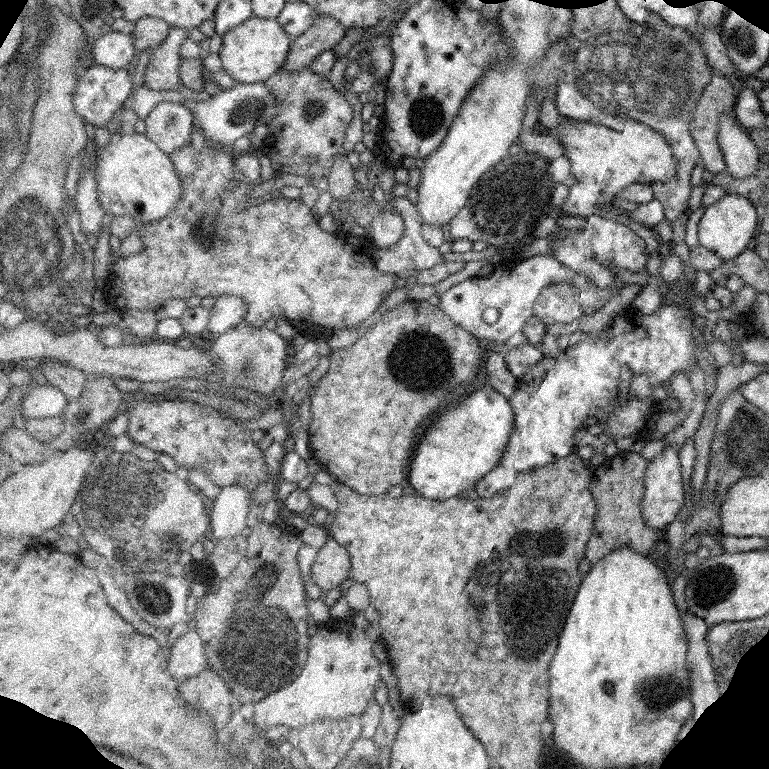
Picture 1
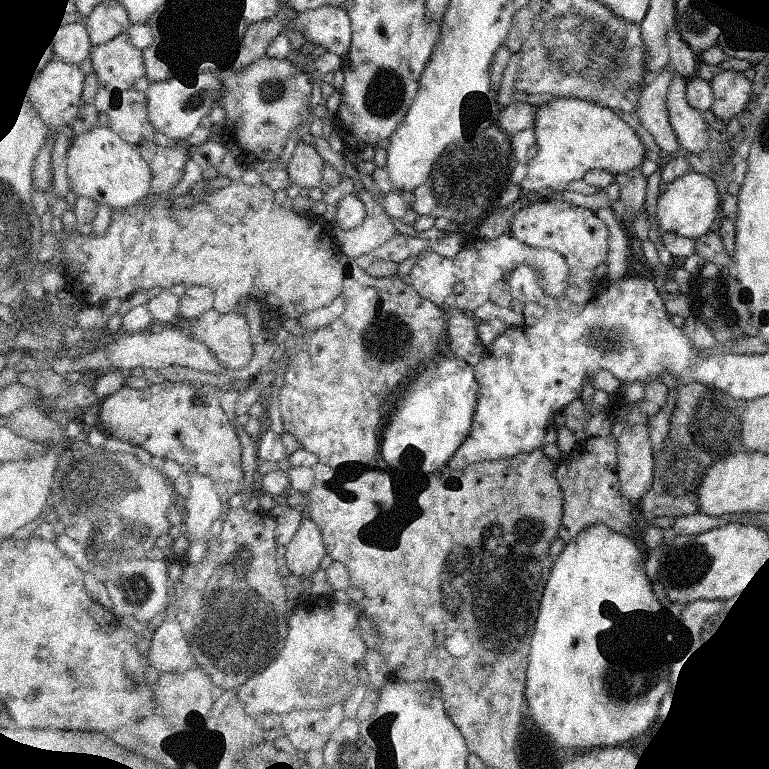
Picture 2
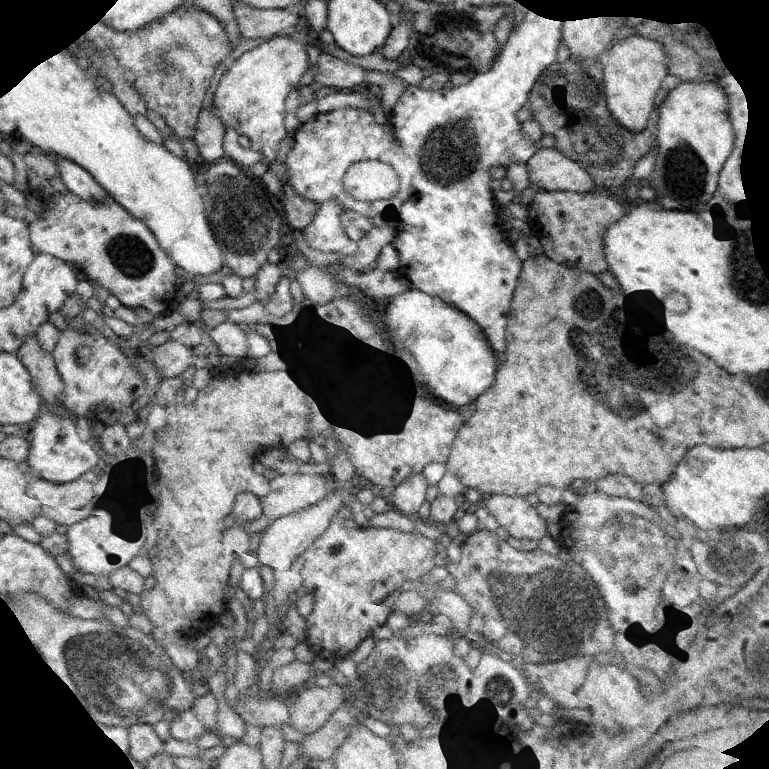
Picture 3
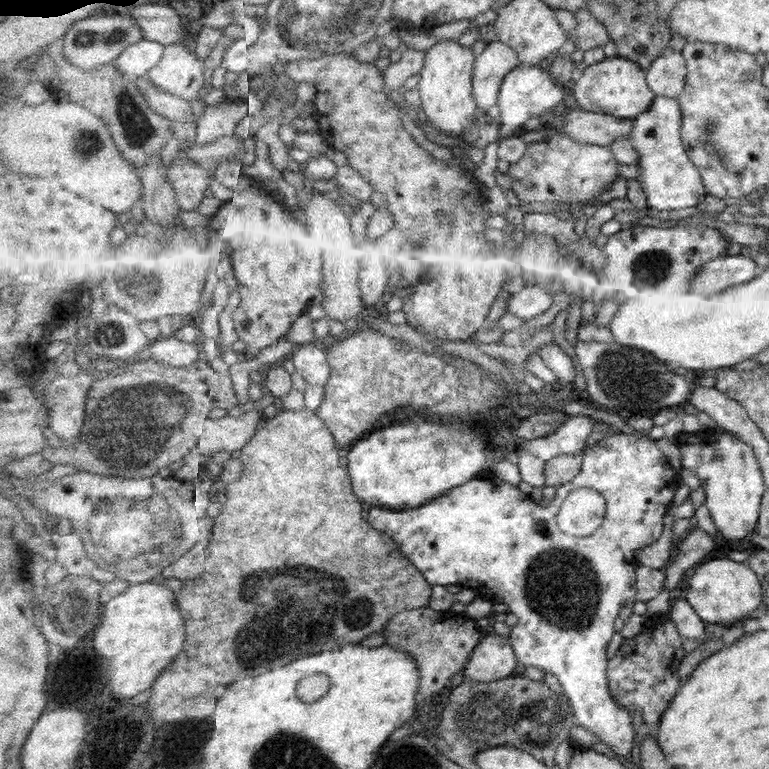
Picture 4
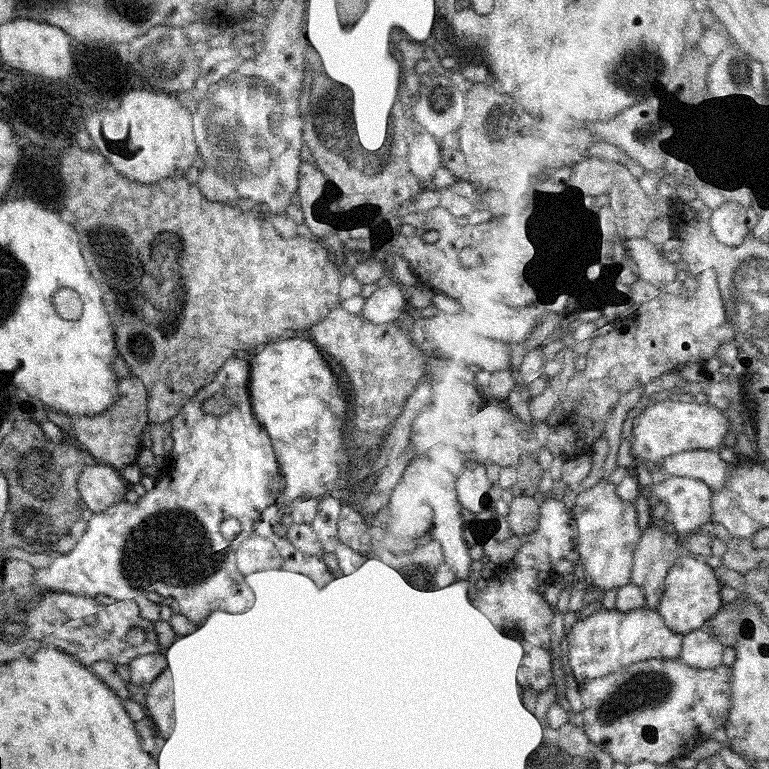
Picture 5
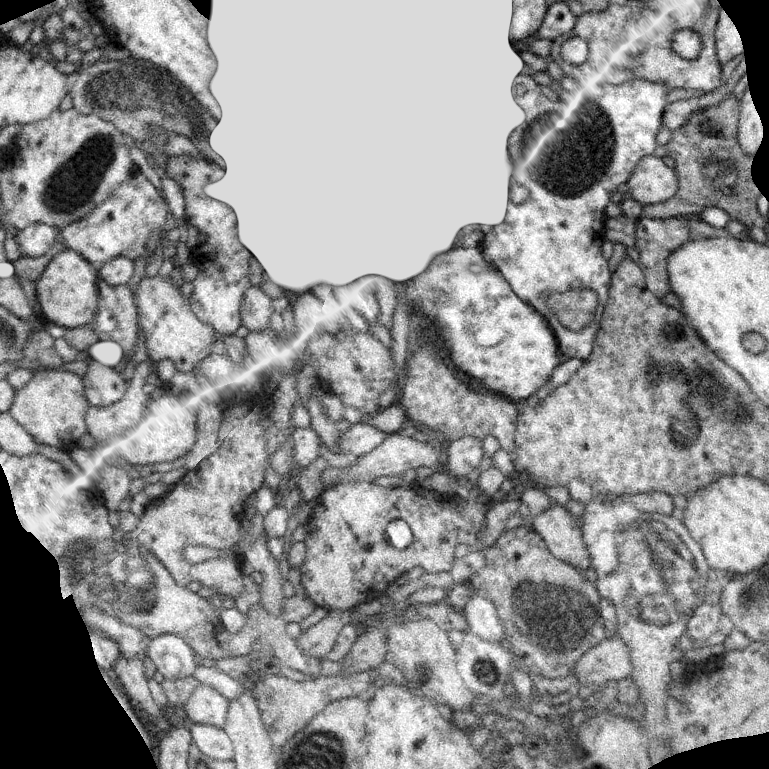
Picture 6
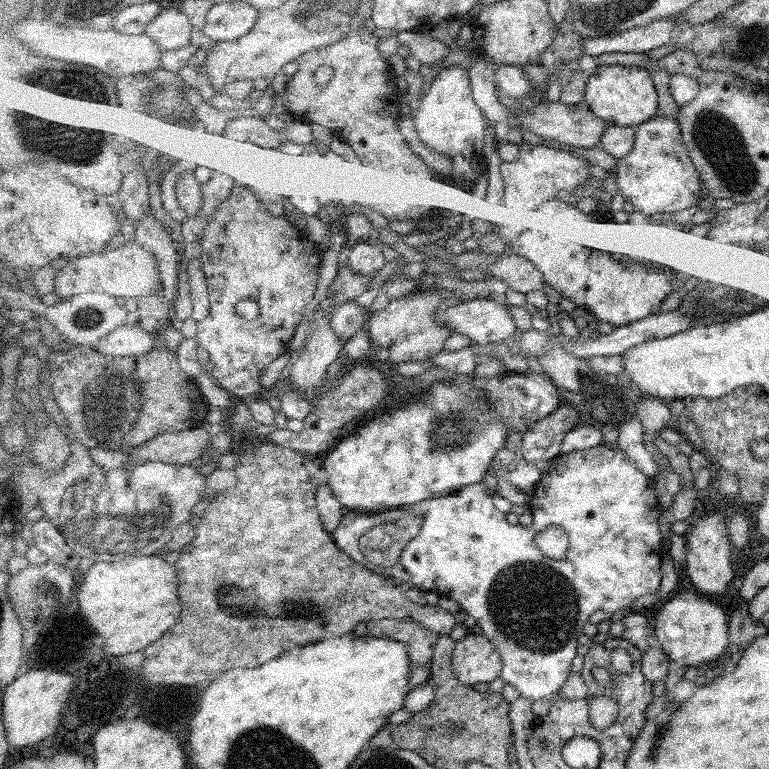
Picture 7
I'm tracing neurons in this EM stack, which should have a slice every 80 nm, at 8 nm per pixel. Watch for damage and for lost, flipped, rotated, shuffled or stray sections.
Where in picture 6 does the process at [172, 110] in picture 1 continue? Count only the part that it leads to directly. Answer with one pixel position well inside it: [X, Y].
[101, 421]

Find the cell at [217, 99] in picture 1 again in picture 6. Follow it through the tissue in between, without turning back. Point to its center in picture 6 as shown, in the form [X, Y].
[102, 385]

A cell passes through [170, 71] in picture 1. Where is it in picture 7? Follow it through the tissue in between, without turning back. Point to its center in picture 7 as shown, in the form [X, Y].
[516, 32]

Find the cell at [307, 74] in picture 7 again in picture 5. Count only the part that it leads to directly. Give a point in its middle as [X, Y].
[666, 332]

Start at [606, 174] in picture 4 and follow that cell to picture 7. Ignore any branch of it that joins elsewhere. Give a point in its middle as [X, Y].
[541, 174]

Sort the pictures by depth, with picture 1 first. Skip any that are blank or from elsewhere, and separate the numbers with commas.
1, 2, 3, 4, 5, 6, 7

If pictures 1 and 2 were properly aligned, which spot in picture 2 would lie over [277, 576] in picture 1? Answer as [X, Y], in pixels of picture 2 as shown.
[255, 559]

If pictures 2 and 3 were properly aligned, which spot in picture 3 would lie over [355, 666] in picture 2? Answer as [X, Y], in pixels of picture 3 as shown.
[641, 518]

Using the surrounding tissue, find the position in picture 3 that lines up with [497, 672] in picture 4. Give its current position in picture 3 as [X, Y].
[556, 157]

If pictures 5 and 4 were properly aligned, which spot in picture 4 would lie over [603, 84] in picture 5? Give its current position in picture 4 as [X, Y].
[94, 178]

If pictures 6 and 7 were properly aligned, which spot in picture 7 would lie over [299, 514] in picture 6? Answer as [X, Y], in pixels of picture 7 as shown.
[304, 225]

